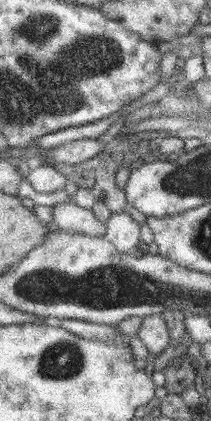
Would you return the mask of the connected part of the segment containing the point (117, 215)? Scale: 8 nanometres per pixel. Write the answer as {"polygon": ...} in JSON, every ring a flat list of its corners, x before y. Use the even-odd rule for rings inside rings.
{"polygon":[[127,211,113,212,105,221,104,237,107,238,119,252,132,253,139,241,139,227]]}

